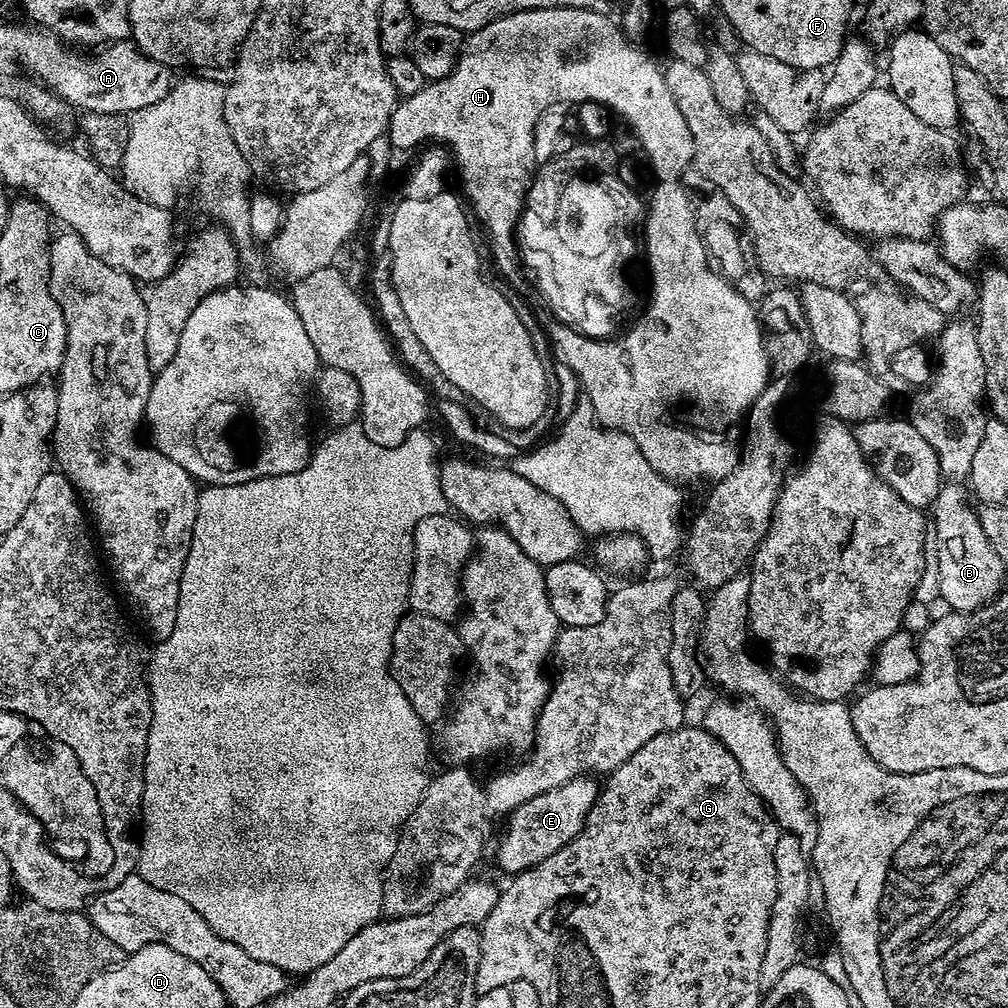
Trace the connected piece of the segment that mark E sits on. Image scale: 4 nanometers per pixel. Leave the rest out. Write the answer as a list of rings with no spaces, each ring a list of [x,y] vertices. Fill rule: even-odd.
[[[591,775],[580,776],[566,782],[566,786],[538,794],[538,798],[530,798],[530,802],[522,802],[522,806],[511,812],[506,820],[508,829],[496,852],[501,870],[507,874],[525,872],[538,866],[538,862],[546,862],[546,858],[558,854],[558,850],[566,847],[587,824],[588,816],[602,791],[601,785],[596,785],[592,780],[595,779]]]

